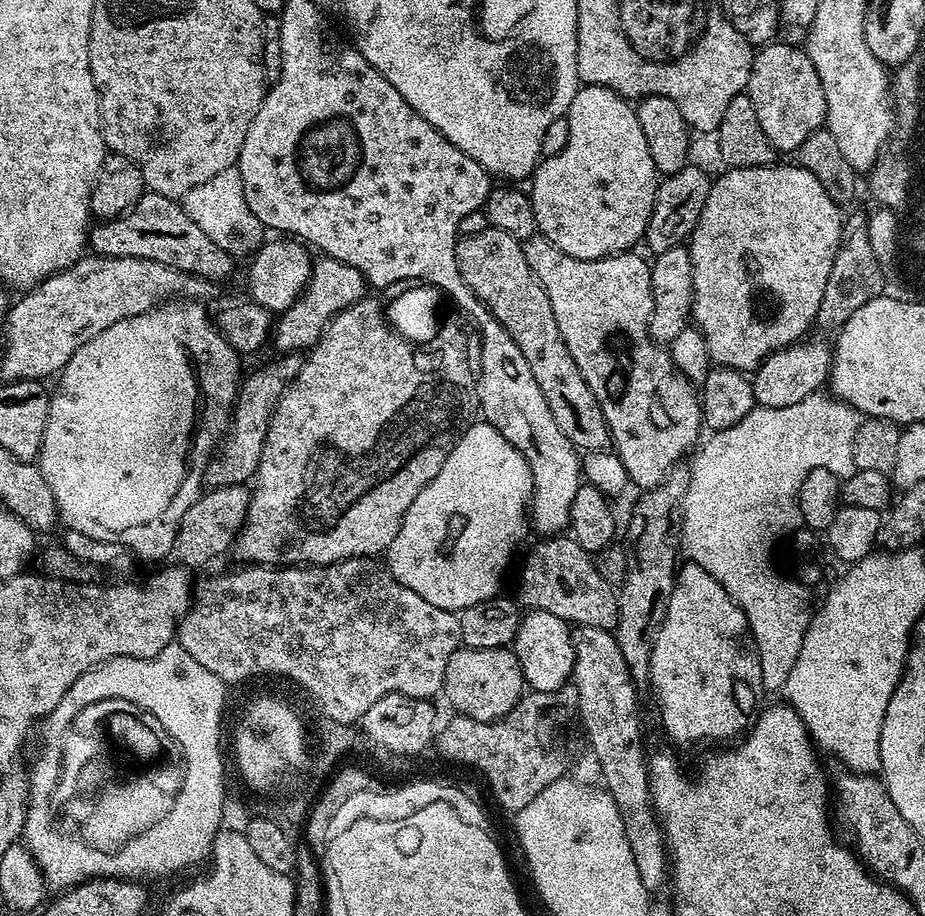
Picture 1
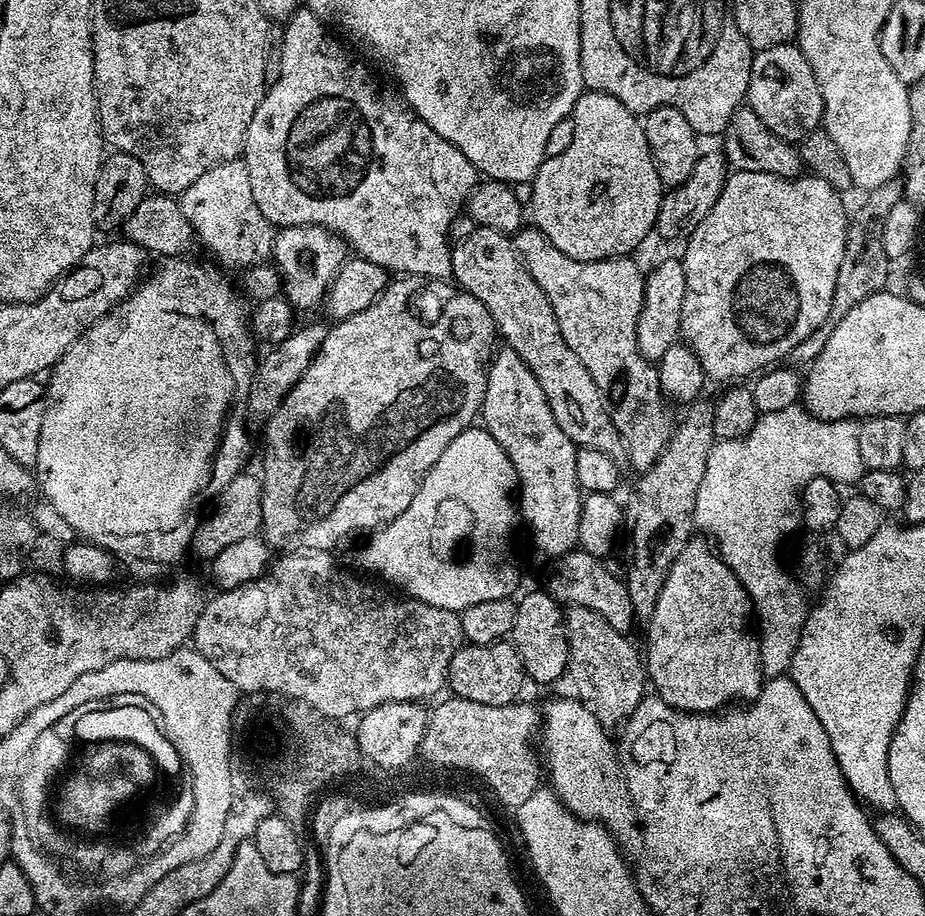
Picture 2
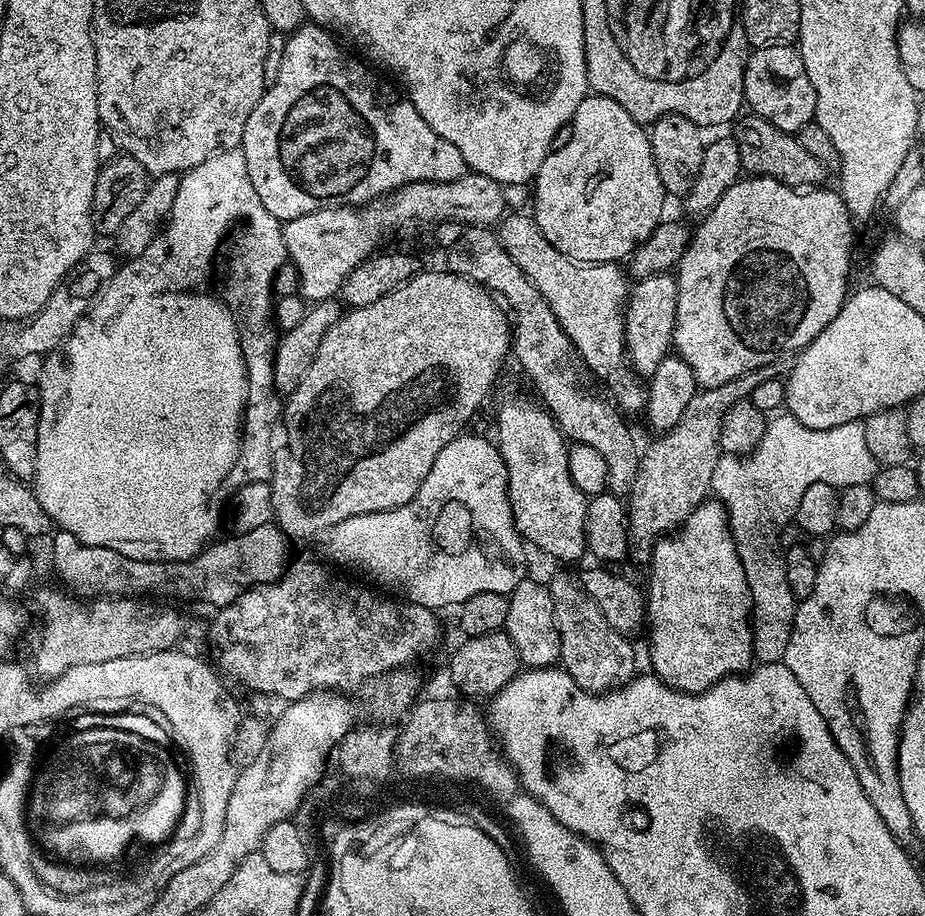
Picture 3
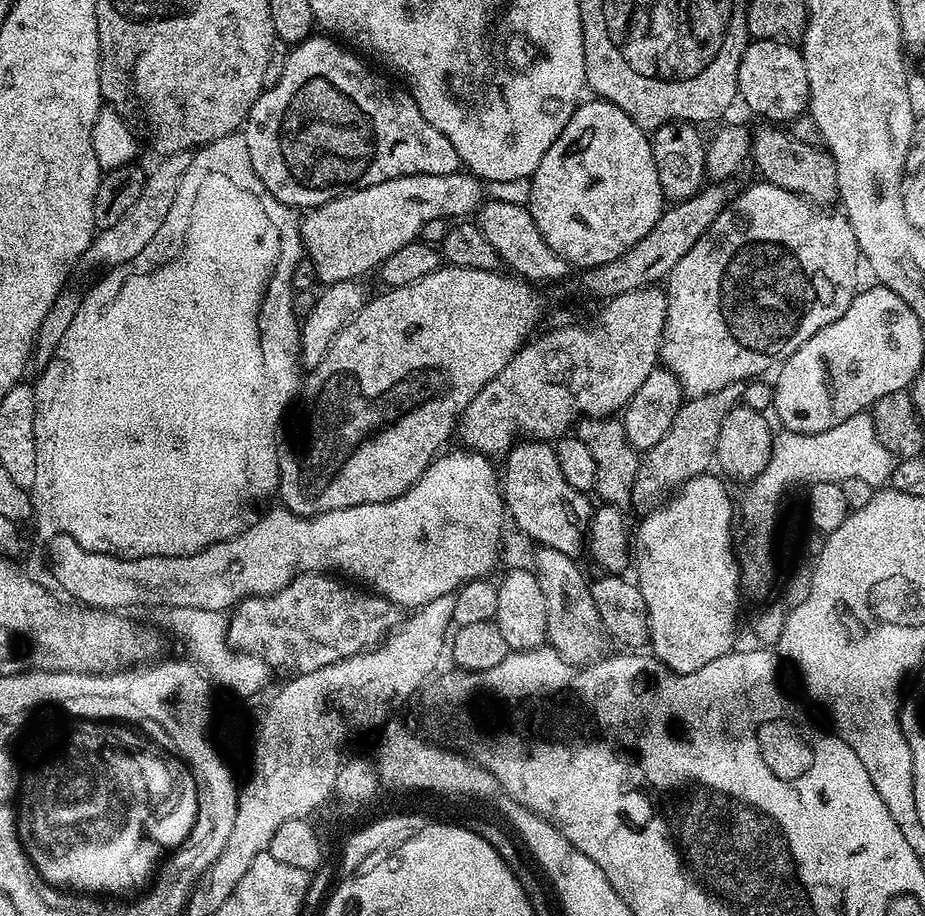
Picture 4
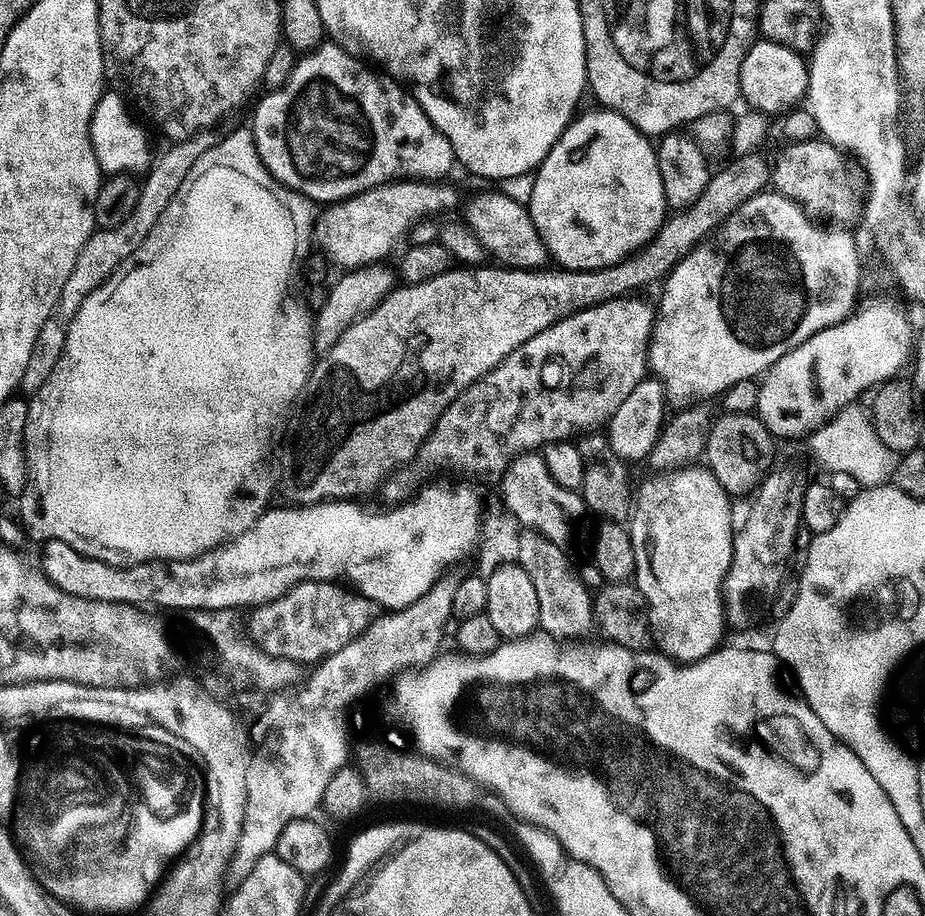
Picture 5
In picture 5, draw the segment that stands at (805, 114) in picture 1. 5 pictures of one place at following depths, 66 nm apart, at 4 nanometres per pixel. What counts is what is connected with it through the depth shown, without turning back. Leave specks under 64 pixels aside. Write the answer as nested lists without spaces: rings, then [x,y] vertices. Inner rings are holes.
[[[757,39],[742,58],[740,94],[749,109],[769,114],[784,114],[805,99],[808,91],[808,64],[799,51],[774,41]],[[804,58],[804,60],[803,60]]]

